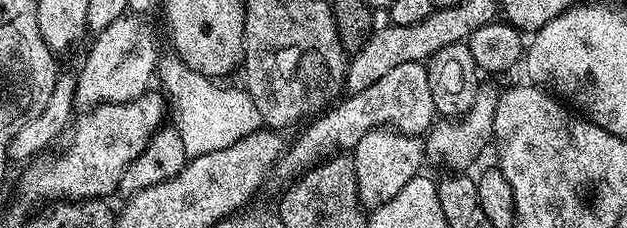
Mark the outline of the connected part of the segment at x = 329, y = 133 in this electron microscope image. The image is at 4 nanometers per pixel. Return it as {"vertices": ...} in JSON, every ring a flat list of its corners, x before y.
{"vertices":[[422,61,401,63,401,67,393,67,389,75,377,79,373,87,365,87,365,91,350,94,346,99,348,101,340,105,332,104,325,115,316,116,306,126,308,129,290,144,282,159,275,164,273,173,276,178,279,176,283,183,290,182,332,155,354,150,355,145,361,143,361,135,374,129,390,127,399,133,423,135,437,121,433,91,429,91,427,66]]}

